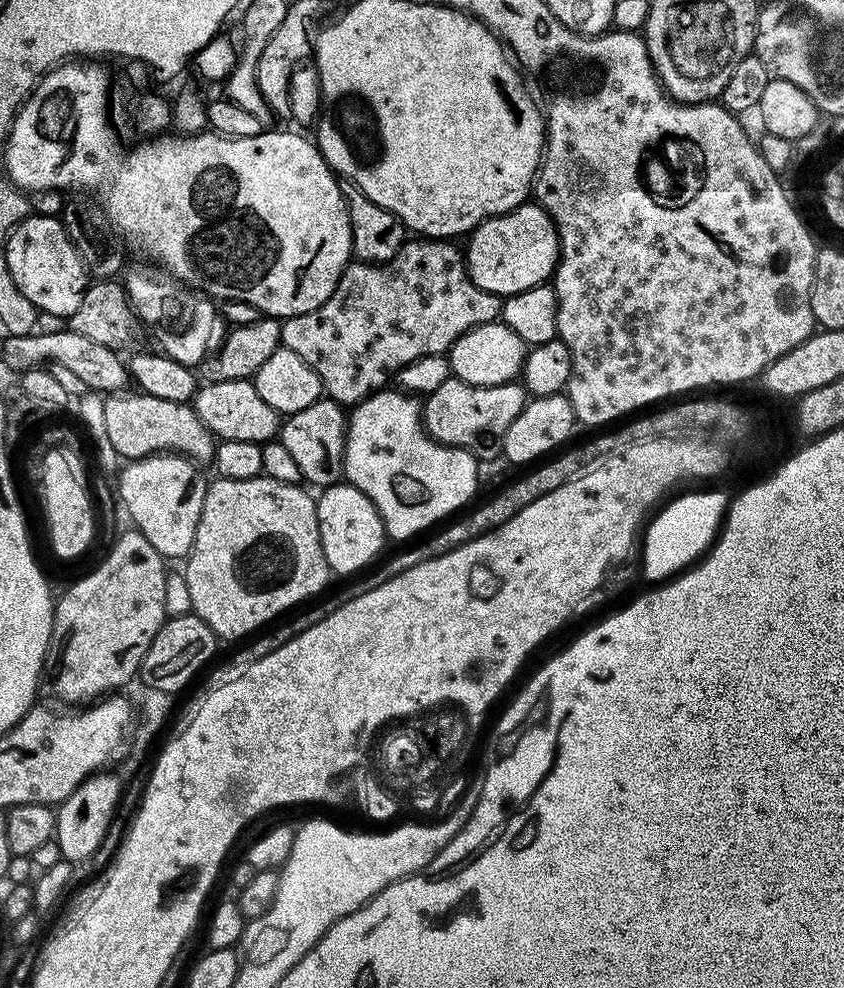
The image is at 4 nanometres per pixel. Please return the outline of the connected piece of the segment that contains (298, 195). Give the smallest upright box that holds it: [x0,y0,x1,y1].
[144,130,353,318]

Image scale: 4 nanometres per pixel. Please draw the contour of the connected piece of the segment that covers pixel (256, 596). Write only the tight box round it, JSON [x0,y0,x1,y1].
[182,474,330,642]

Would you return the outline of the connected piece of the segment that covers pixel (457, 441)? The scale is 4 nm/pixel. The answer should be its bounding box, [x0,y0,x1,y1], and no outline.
[422,378,530,461]

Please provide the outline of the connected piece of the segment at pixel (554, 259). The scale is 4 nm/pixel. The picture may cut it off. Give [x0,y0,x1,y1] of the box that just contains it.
[467,202,560,298]

